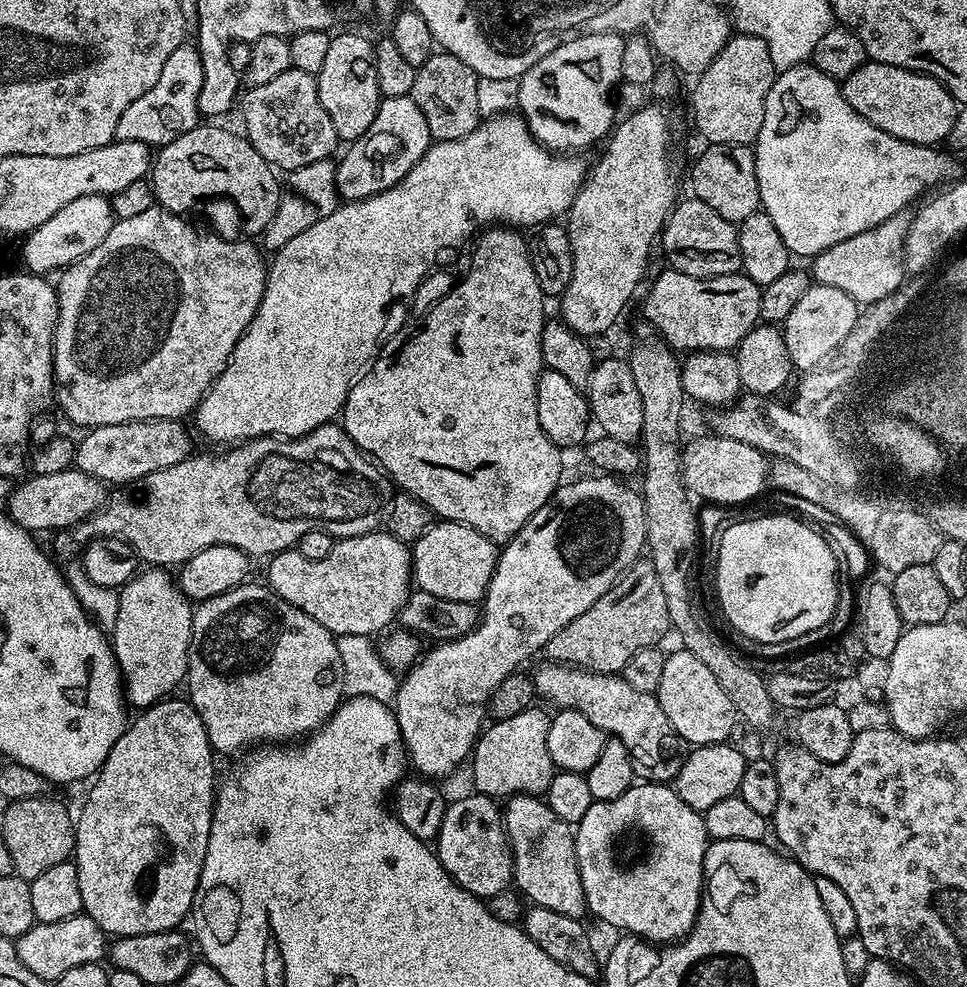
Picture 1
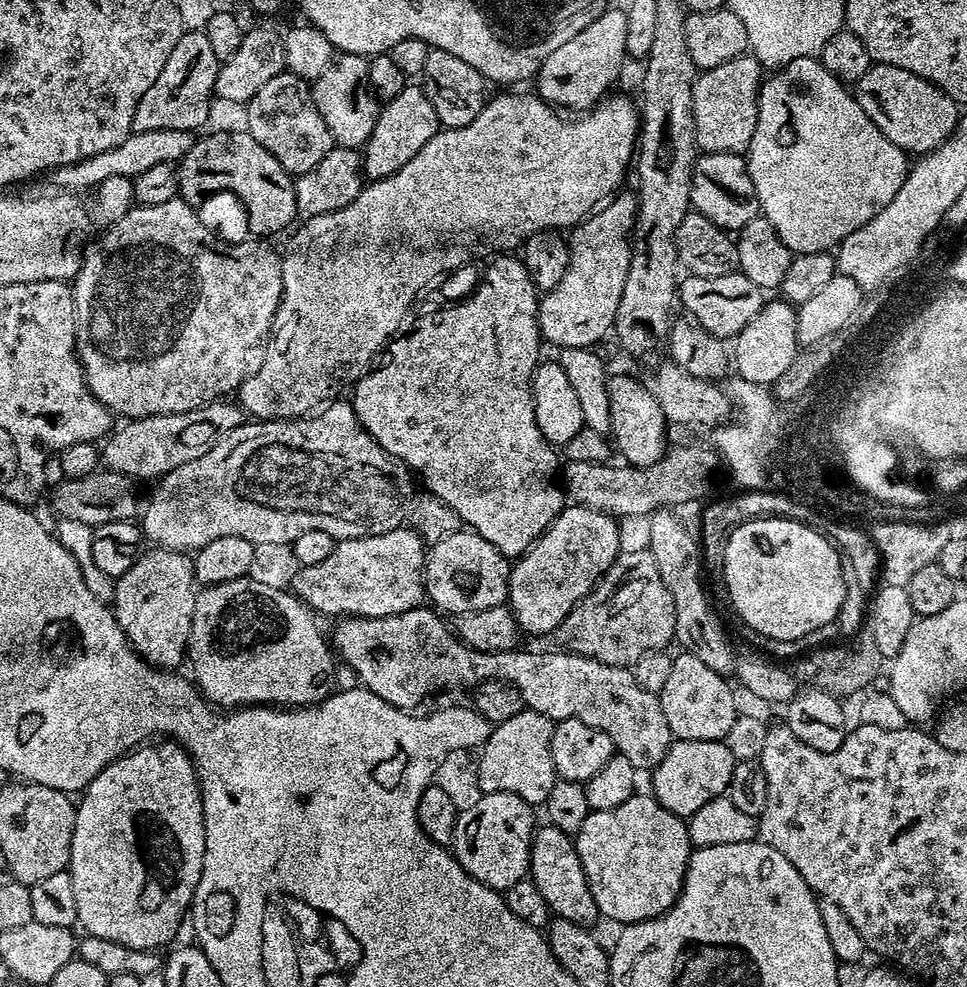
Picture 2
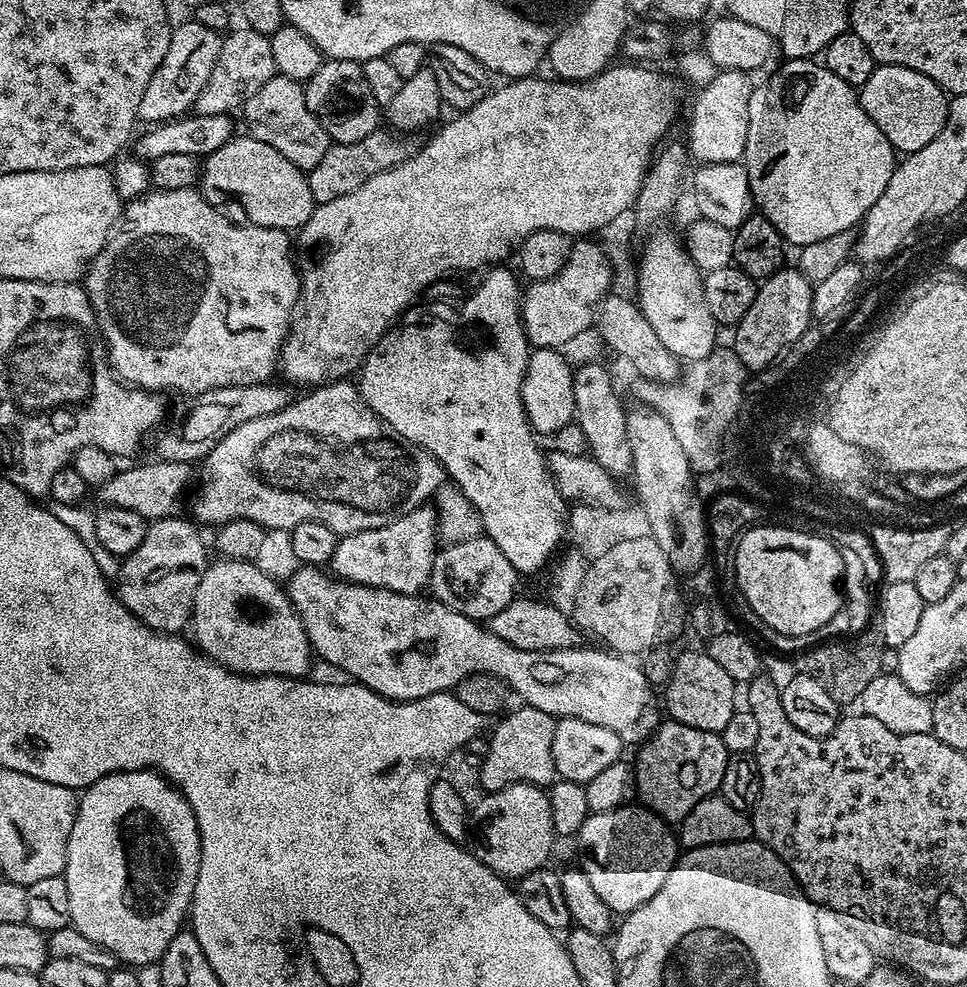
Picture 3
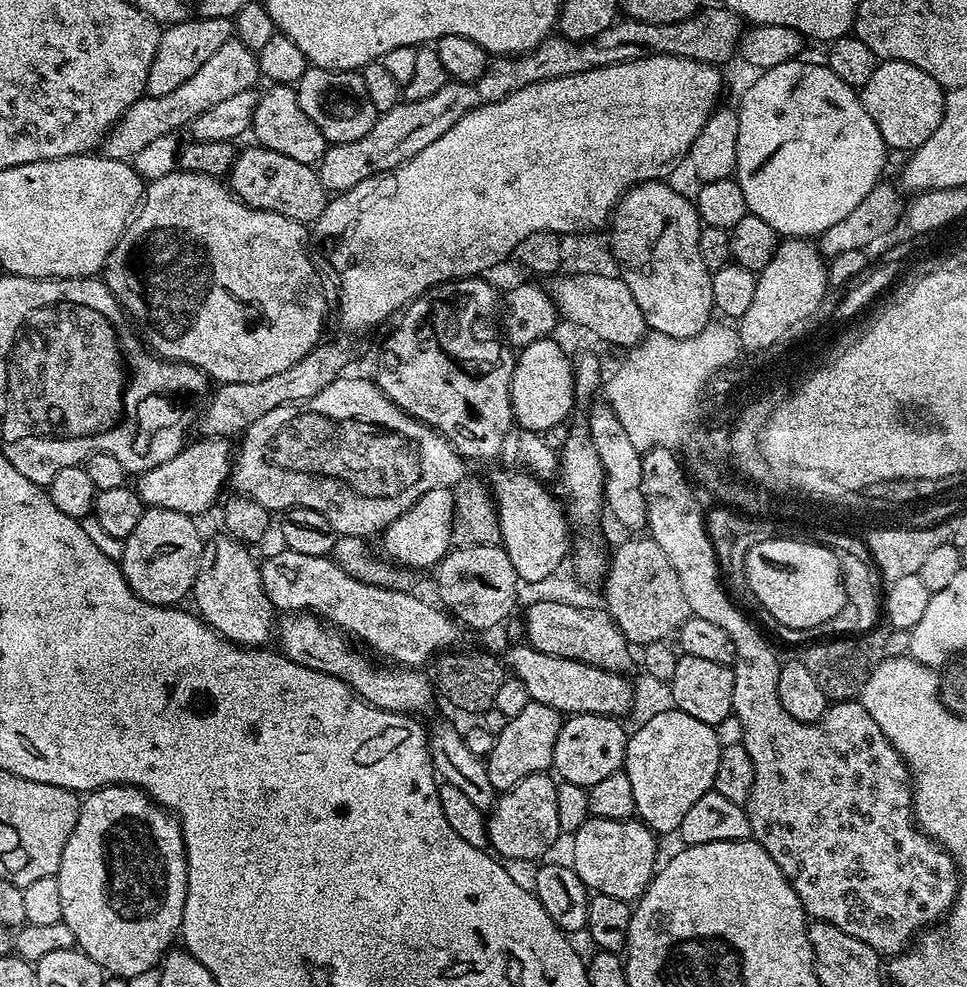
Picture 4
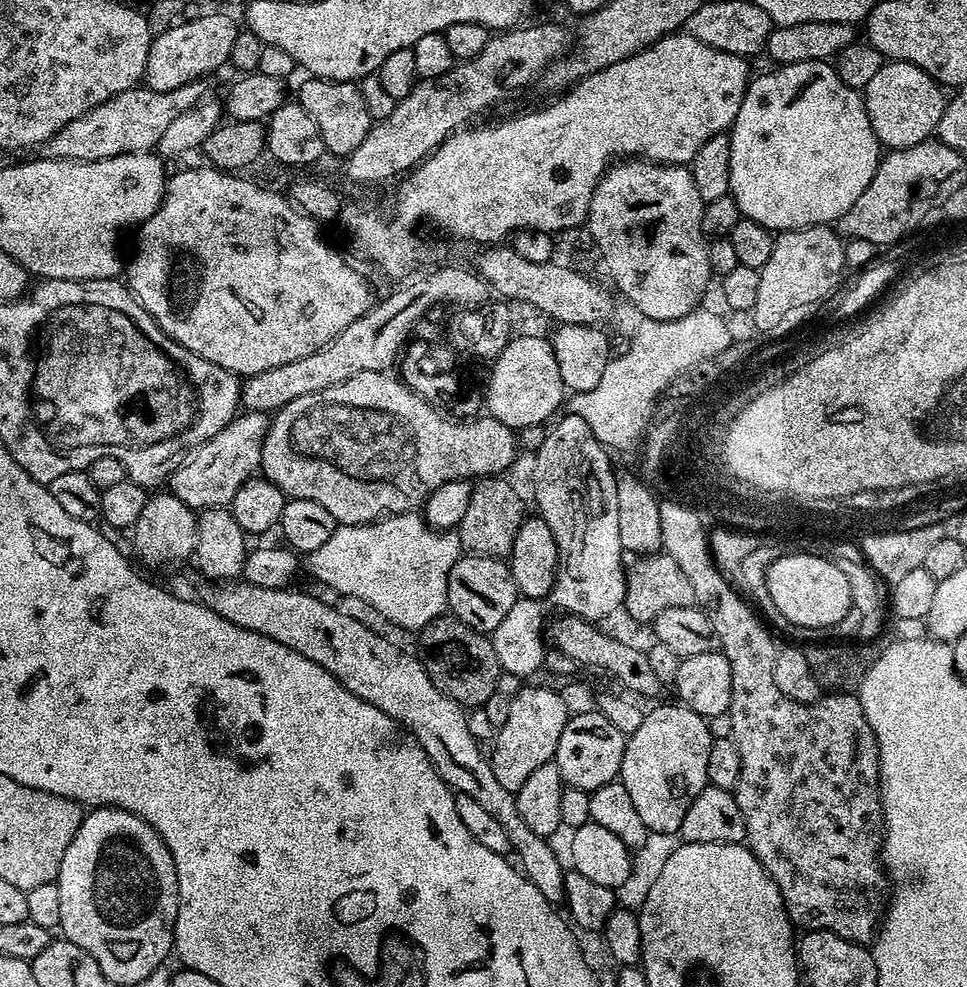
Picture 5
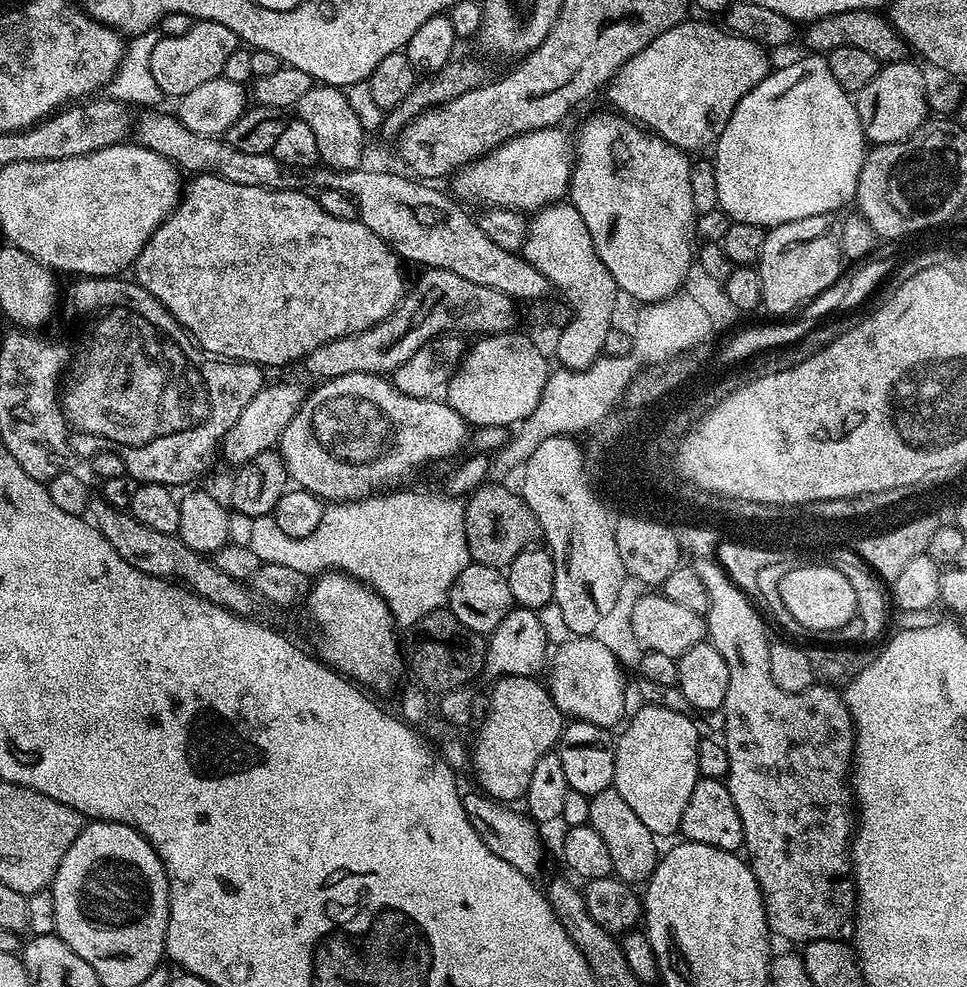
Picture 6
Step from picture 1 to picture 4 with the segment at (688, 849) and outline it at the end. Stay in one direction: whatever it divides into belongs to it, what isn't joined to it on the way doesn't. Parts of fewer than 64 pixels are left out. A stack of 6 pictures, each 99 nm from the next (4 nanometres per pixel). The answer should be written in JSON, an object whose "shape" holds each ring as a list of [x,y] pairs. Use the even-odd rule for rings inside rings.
{"shape":[[[591,815],[586,822],[582,822],[571,840],[571,868],[588,890],[602,896],[629,902],[639,900],[658,867],[657,833],[636,818],[611,820]]]}

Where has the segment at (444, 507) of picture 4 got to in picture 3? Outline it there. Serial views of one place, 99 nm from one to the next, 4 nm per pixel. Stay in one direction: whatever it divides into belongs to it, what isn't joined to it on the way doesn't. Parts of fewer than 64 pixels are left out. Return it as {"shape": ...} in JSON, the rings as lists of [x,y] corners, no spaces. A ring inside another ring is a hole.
{"shape":[[[421,506],[381,528],[339,537],[330,568],[339,579],[349,580],[351,584],[385,588],[410,596],[419,593],[423,589],[420,587],[431,581],[432,560],[437,551],[435,507]]]}

